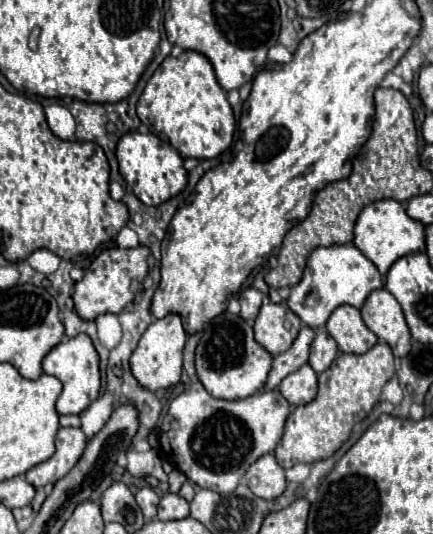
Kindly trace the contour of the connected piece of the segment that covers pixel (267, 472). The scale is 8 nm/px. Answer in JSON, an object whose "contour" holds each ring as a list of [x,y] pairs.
{"contour":[[[274,453],[262,455],[248,471],[246,483],[256,497],[262,499],[276,499],[286,489],[284,469],[278,465]]]}

